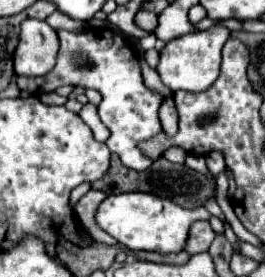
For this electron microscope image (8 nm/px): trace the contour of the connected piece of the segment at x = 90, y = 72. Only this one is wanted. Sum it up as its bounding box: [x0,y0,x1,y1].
[17,28,163,172]

